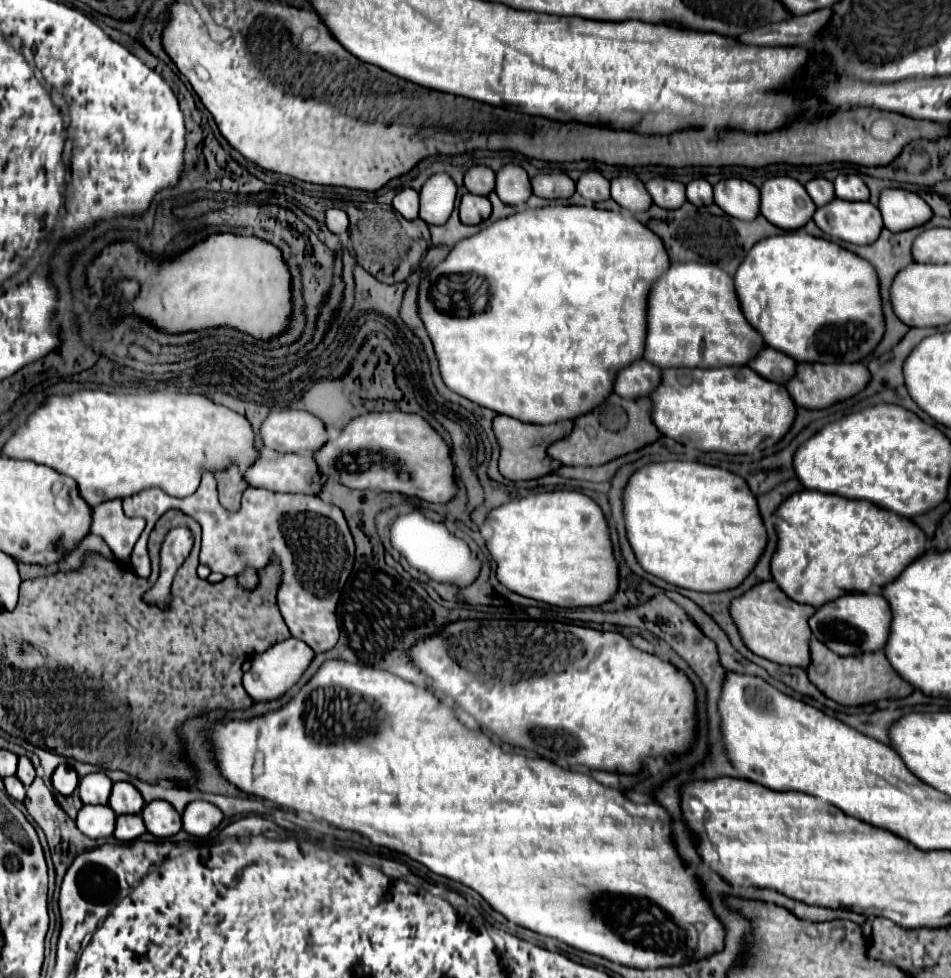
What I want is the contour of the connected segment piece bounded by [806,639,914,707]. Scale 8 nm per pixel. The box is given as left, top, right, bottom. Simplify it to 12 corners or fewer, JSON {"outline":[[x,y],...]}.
{"outline":[[812,639],[810,681],[840,705],[902,699],[914,687],[882,651],[840,657]]}

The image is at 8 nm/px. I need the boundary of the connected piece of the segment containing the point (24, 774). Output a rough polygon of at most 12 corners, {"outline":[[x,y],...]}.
{"outline":[[20,757],[16,777],[28,787],[34,781],[34,765]]}

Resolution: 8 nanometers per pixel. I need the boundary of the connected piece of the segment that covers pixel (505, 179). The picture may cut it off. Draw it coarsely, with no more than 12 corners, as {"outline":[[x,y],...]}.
{"outline":[[518,165],[496,173],[496,195],[522,205],[532,195],[528,173]]}

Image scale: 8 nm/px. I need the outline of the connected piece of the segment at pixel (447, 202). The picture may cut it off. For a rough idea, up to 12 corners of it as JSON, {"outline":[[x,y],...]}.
{"outline":[[432,175],[420,191],[420,219],[444,225],[454,209],[456,183]]}

